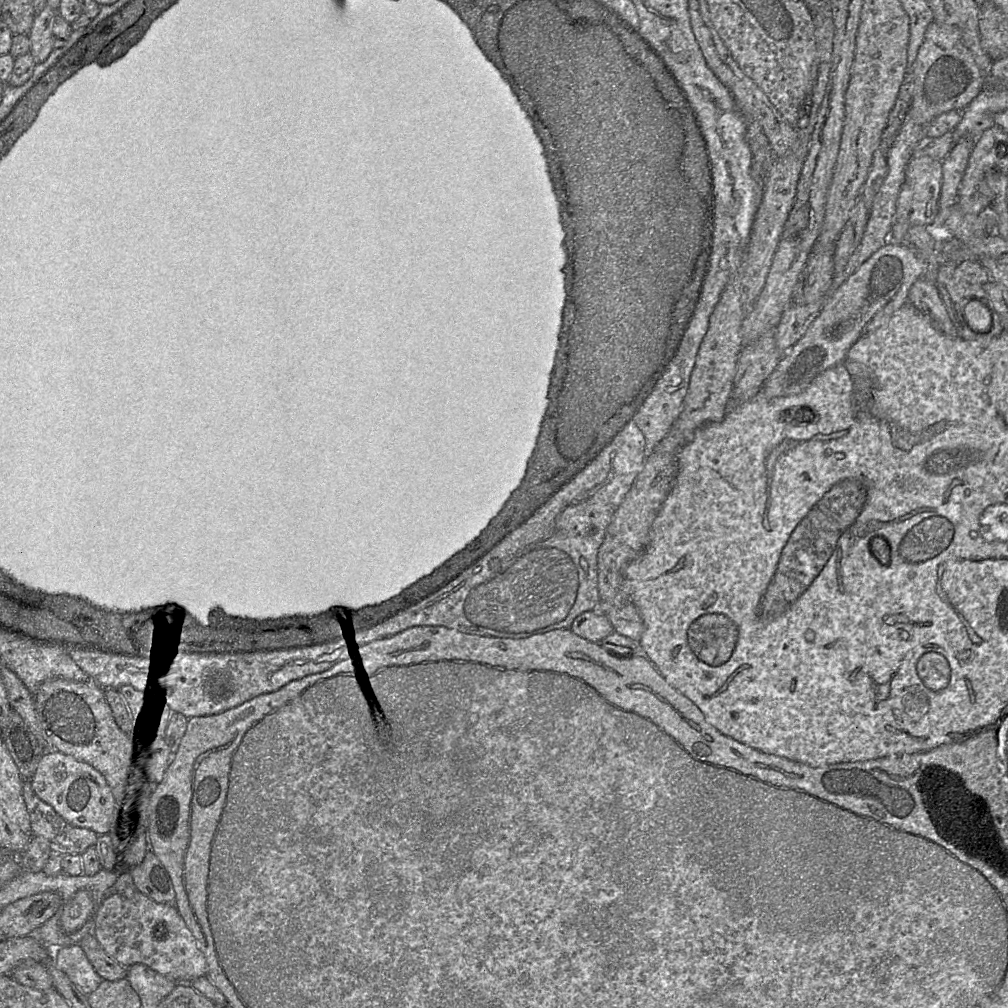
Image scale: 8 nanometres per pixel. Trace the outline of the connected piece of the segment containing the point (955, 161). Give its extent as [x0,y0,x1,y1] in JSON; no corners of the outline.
[938,138,974,214]

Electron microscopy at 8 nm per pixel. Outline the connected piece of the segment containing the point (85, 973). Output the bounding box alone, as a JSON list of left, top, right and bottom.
[51,944,104,996]

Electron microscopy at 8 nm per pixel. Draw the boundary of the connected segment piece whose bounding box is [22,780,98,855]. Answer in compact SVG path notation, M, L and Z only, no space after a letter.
M30 780L23 781L22 794L29 814L32 836L45 838L51 851L81 855L95 844L98 835L94 831L67 823L36 795Z

